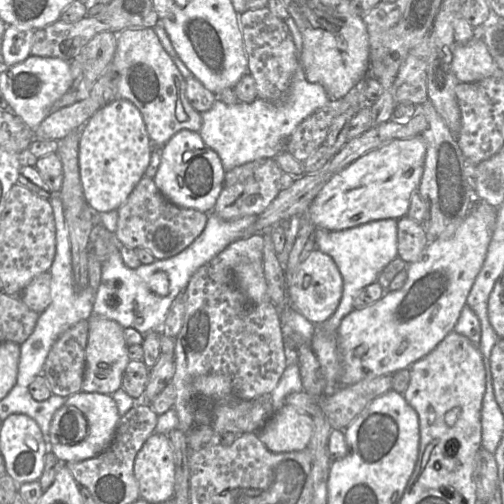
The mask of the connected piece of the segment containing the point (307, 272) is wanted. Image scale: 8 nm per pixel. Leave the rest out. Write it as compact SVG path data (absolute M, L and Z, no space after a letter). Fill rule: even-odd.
M313 249L289 280L290 305L316 326L336 311L343 291L343 279L333 258Z

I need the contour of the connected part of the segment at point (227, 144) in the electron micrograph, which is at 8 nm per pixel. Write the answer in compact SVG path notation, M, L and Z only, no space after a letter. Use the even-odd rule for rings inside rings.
M291 16L284 21L295 43L297 66L289 88L280 98L274 102L257 98L252 103L238 102L232 105L225 104L216 98L209 110L200 113L202 126L199 134L203 142L219 155L225 171L260 158L275 158L286 149L288 140L296 127L330 101L322 85L306 79L301 61L303 46L301 32Z

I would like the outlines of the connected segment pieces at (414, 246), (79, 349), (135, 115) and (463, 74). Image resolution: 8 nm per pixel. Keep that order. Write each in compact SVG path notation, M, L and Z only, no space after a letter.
M408 216L397 220L397 251L402 260L408 264L419 260L428 243L423 223Z
M81 320L52 345L41 373L52 394L67 398L82 391L88 331L88 320Z
M117 98L102 106L80 131L78 164L84 197L97 213L118 210L127 200L140 179L145 176L153 145L139 109L129 100Z
M479 35L466 44L454 43L452 53L452 69L459 82L477 82L499 69Z

